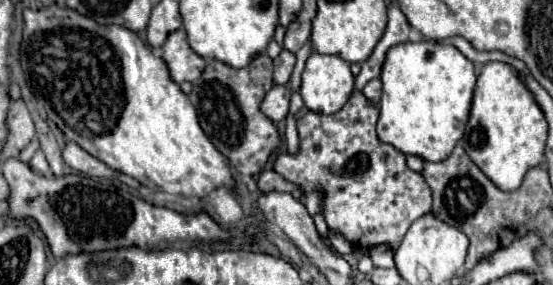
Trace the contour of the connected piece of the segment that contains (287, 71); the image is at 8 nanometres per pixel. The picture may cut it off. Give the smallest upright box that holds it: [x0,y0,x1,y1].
[273,48,297,84]

